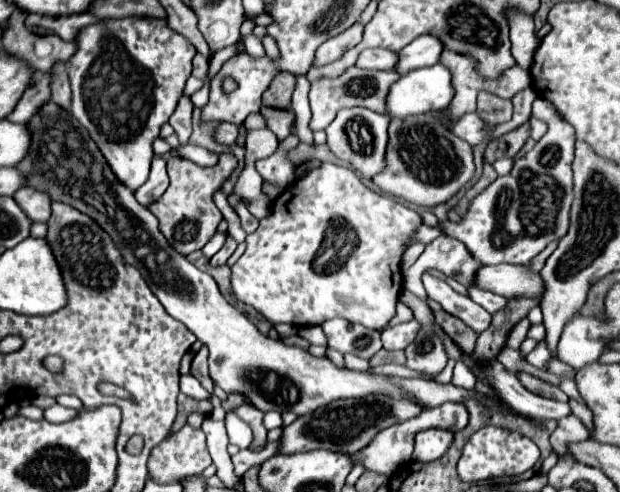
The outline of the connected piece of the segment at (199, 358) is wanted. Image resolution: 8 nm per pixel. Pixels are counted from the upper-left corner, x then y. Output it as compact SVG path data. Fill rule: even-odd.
M202 346L194 358L192 358L192 366L190 366L190 374L208 390L212 392L212 380L210 380L210 374L208 374L208 348Z

